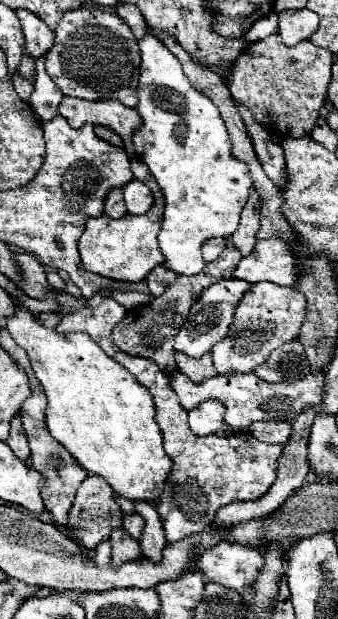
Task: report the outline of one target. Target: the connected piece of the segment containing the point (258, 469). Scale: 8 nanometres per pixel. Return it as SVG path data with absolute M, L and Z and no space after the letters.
M64 316L62 322L56 326L56 332L88 334L94 342L100 344L100 348L110 358L122 364L142 386L148 388L156 406L156 424L164 438L164 450L174 462L168 482L164 486L164 494L160 496L160 502L156 502L156 512L160 514L160 520L164 524L166 540L174 544L192 534L200 534L206 526L210 526L216 510L232 500L256 500L264 496L276 478L276 466L284 446L264 444L258 438L252 438L252 434L204 438L192 434L188 426L188 412L180 406L178 396L170 388L168 376L160 372L152 360L128 356L122 350L118 350L110 338L112 328L114 326L68 326L68 316Z

